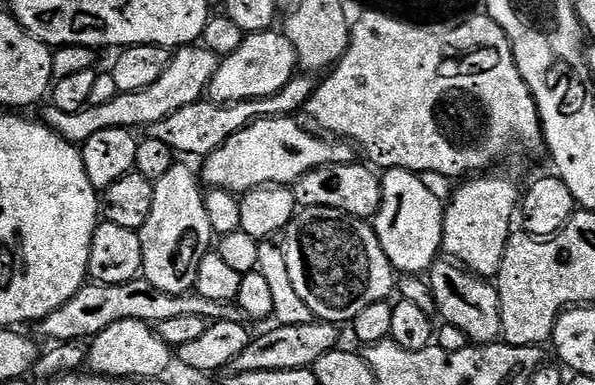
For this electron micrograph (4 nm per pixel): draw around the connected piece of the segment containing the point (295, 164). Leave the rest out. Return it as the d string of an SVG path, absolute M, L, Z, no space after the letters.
M264 117L261 121L252 121L239 135L231 135L223 147L219 147L214 153L204 158L202 169L199 169L199 177L206 186L226 189L238 195L244 195L250 189L258 189L261 185L287 185L292 186L303 175L307 175L312 169L320 165L348 165L354 160L355 149L348 140L329 139L324 141L316 132L308 133L303 126L293 117Z

